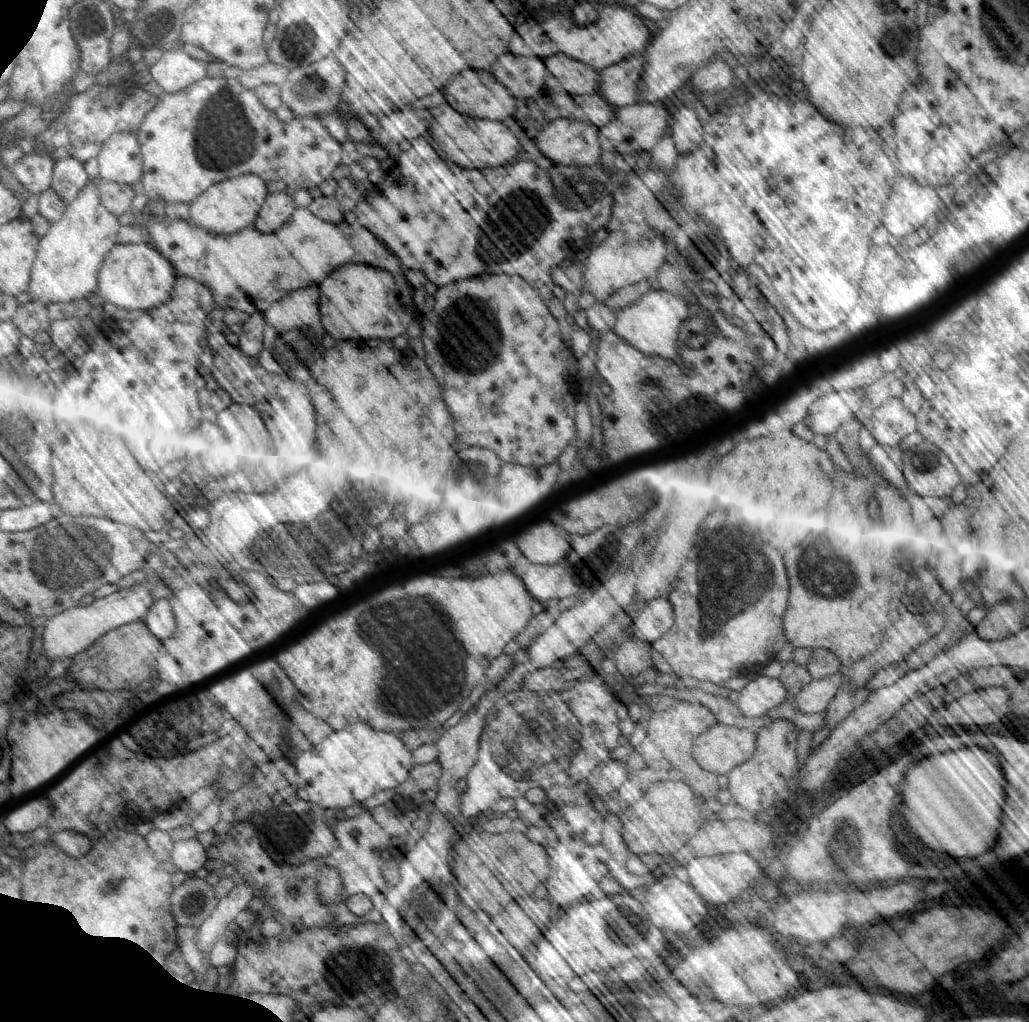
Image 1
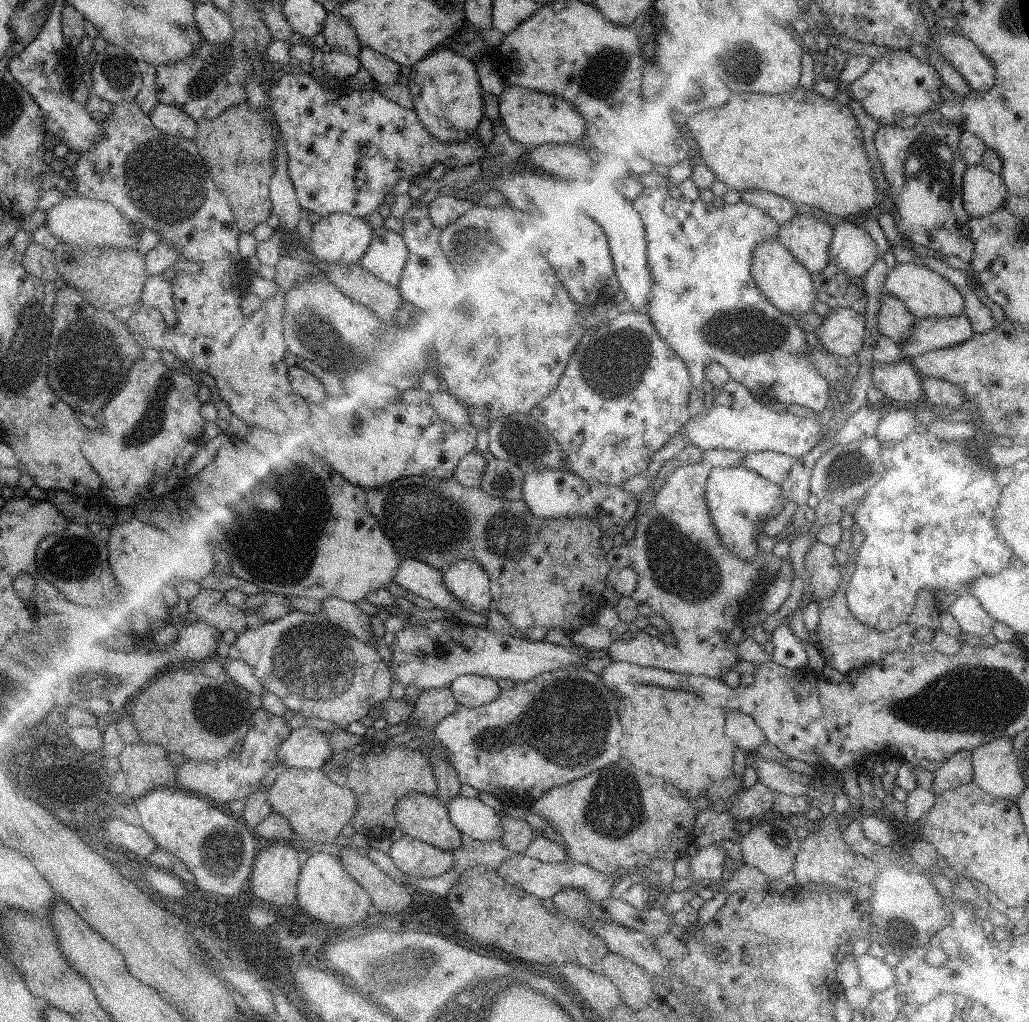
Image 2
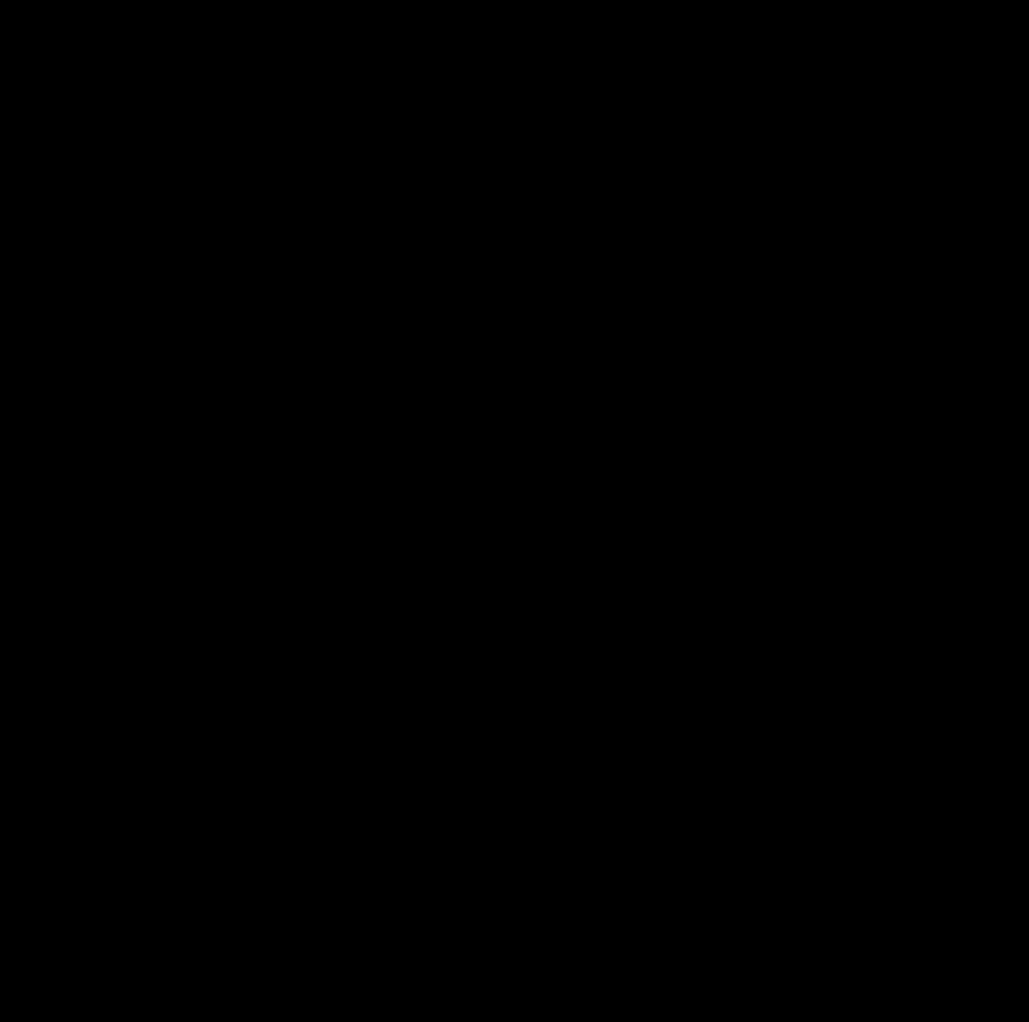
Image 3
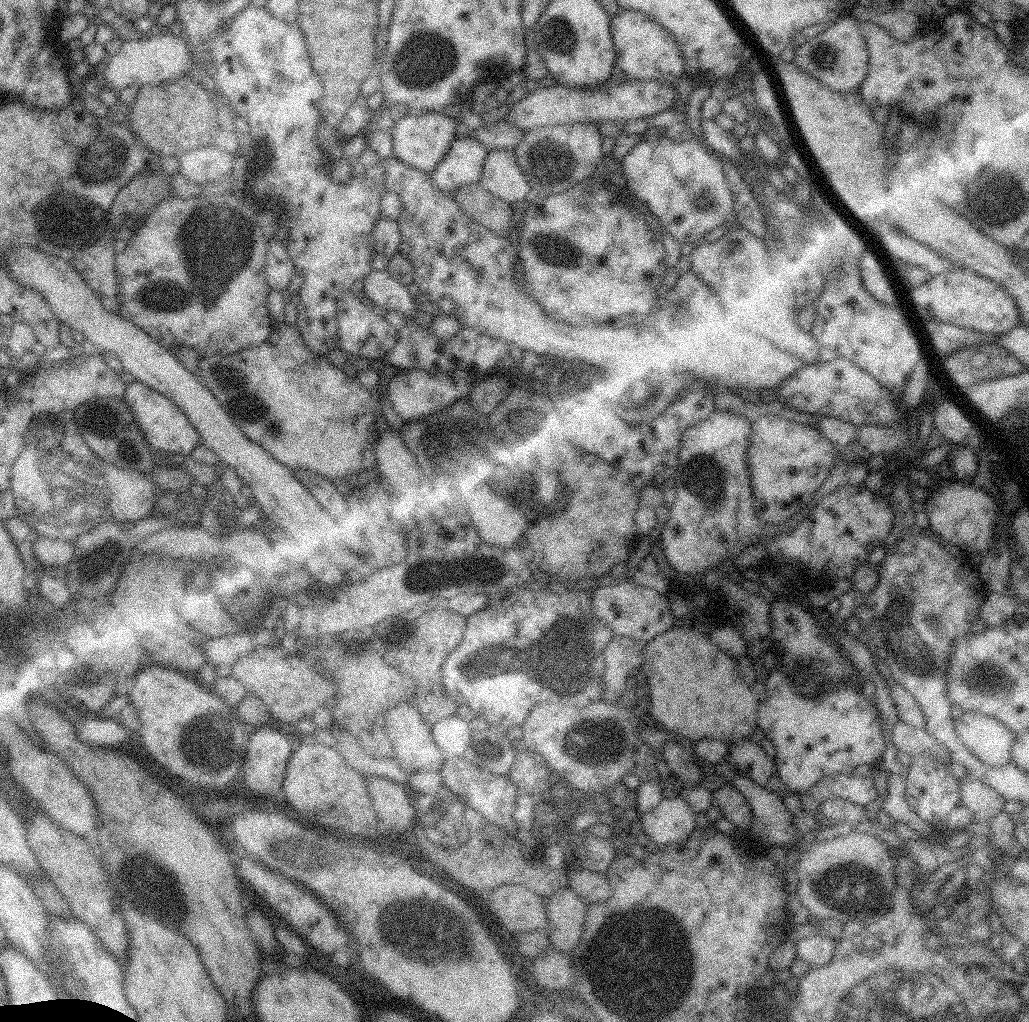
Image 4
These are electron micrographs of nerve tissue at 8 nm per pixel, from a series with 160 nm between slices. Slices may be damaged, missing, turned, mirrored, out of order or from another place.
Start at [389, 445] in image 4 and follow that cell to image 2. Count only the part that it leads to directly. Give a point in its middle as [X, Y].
[423, 579]

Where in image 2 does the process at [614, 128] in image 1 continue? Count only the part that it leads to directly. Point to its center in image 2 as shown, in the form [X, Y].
[900, 381]

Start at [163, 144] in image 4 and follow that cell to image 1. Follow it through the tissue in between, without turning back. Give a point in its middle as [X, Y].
[120, 658]

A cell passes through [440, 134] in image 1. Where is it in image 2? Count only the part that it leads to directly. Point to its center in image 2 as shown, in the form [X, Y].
[789, 287]

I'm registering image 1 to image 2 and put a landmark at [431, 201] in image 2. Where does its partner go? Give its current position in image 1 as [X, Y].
[227, 363]

